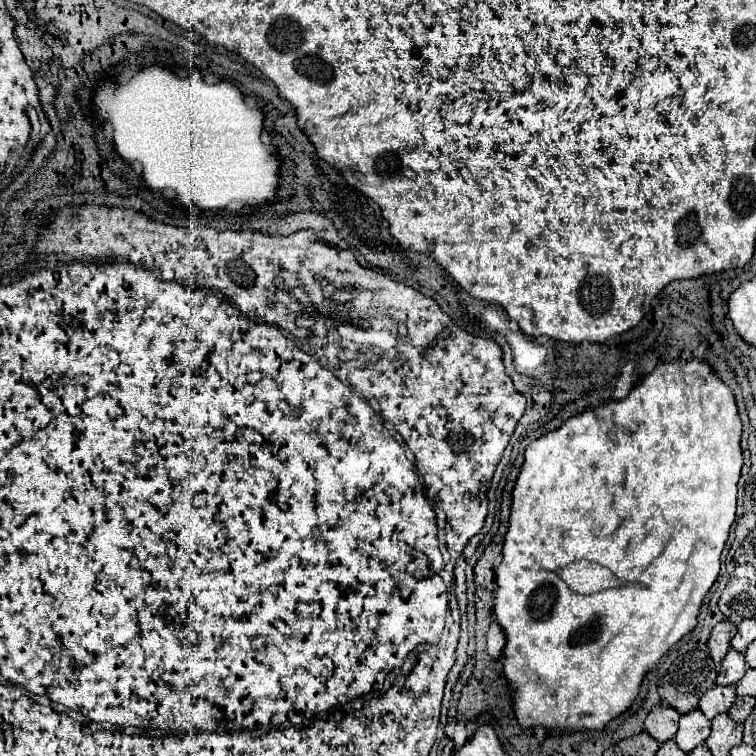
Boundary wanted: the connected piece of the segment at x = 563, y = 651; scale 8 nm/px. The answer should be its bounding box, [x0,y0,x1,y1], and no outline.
[494,357,744,731]

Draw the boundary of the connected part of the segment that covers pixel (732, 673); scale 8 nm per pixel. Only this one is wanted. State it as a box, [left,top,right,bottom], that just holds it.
[718,649,746,685]

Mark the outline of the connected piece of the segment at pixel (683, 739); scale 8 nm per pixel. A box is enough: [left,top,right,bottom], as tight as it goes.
[674,709,710,753]

